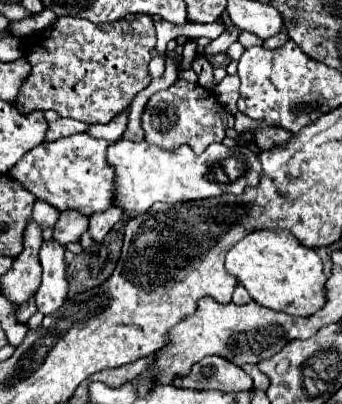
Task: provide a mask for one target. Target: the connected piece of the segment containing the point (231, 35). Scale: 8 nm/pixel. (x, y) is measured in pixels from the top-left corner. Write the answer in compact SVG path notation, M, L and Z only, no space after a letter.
M235 26L233 30L223 32L217 40L213 40L213 42L211 42L203 52L205 52L205 54L219 54L219 52L227 52L227 48L229 48L233 42L237 42L239 34L241 34L241 30Z

